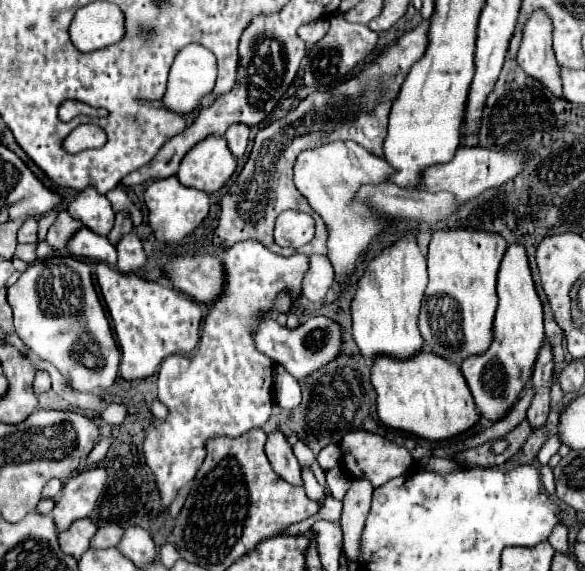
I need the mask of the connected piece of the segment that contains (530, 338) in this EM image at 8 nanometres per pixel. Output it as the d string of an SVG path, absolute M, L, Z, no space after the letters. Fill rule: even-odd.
M509 246L499 274L497 274L497 296L499 306L495 314L495 340L491 350L481 356L467 358L461 364L461 372L471 388L475 404L483 418L497 422L515 406L525 386L531 382L533 364L543 346L543 306L535 292L527 254L523 246Z

